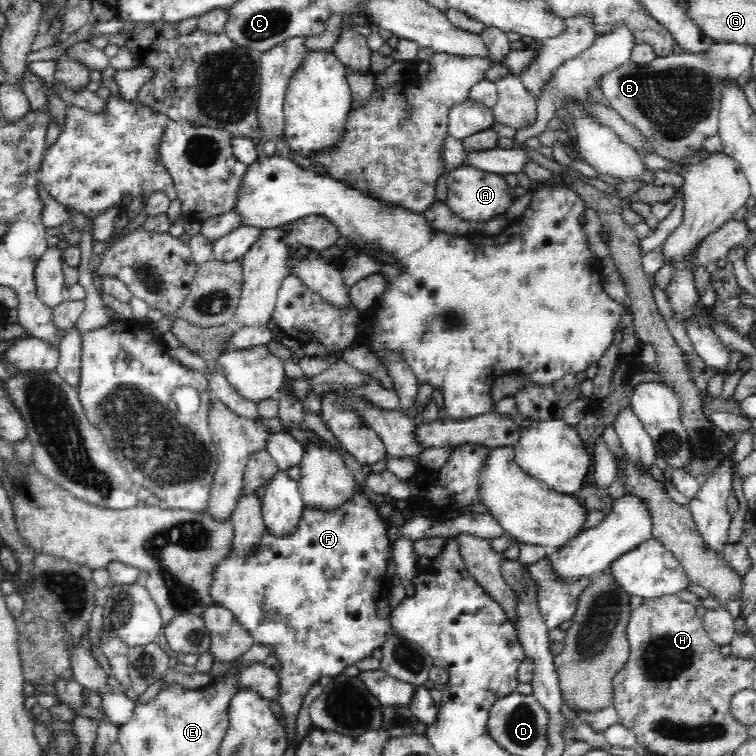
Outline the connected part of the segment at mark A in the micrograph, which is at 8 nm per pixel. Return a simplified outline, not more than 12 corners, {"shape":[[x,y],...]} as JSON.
{"shape":[[468,164],[448,173],[444,202],[484,223],[516,198],[504,175]]}

